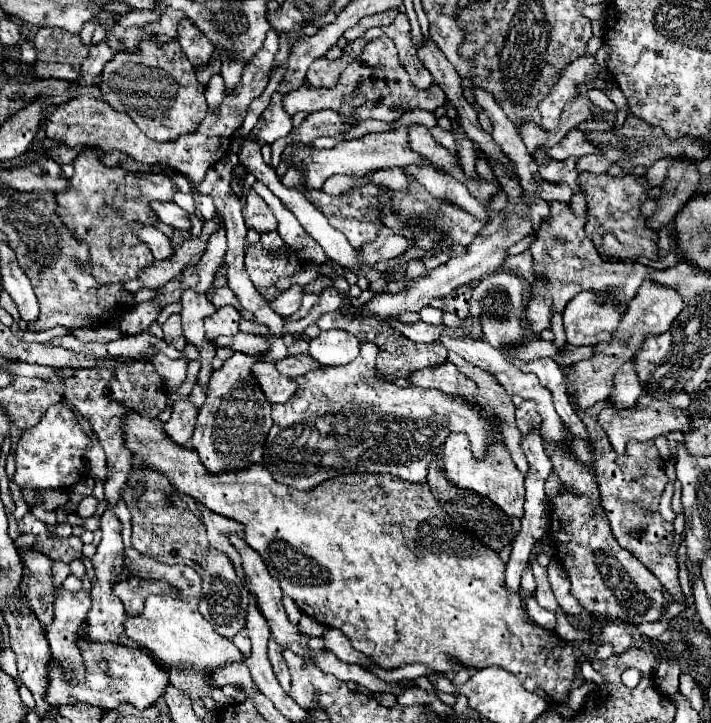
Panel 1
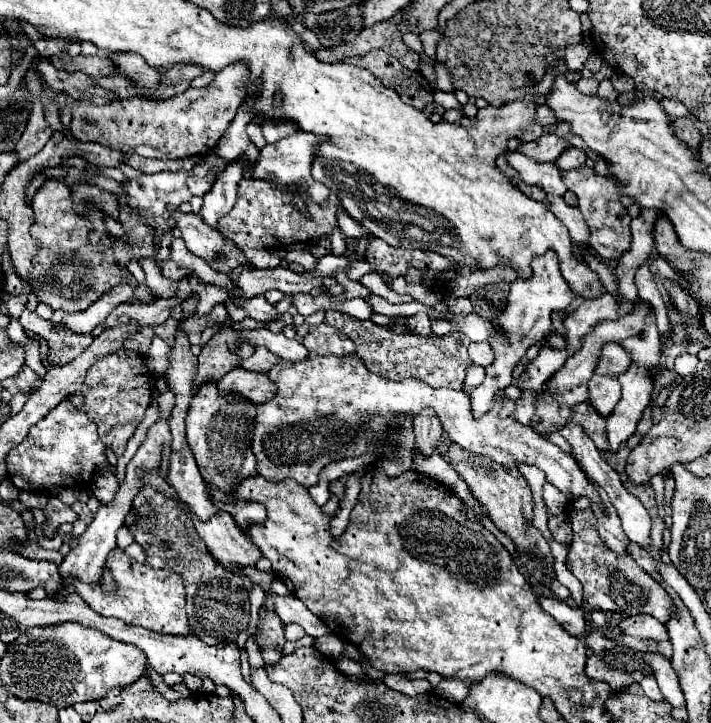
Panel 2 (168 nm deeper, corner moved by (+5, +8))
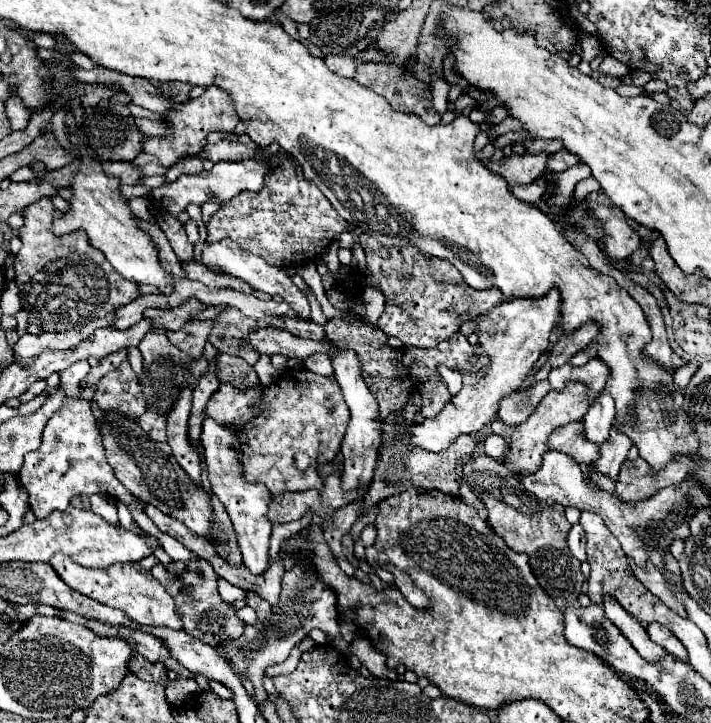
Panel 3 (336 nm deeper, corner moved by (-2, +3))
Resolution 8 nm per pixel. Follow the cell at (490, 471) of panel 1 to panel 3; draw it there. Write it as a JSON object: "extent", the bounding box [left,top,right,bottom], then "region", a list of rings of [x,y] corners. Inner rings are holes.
{"extent":[462,455,584,603],"region":[[[480,455],[464,463],[462,475],[464,481],[476,493],[480,493],[480,499],[488,509],[488,523],[492,529],[506,541],[512,551],[528,553],[532,573],[546,589],[546,593],[554,599],[562,597],[566,603],[572,603],[574,597],[580,595],[584,577],[580,571],[580,561],[572,557],[566,545],[566,533],[572,525],[564,517],[564,507],[548,505],[544,499],[538,499],[534,493],[526,491],[502,461],[496,461],[488,455]]]}

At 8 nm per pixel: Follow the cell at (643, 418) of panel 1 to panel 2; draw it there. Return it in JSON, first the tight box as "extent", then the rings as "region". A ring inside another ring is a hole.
{"extent":[573,402,607,450],"region":[[[587,402],[573,406],[573,420],[583,426],[587,436],[595,442],[599,450],[607,450],[607,436],[605,436],[605,416],[599,416]]]}

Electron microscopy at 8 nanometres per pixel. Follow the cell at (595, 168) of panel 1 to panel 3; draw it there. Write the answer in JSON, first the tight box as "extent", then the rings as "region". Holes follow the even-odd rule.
{"extent":[548,149,580,171],"region":[[[562,149],[562,151],[554,153],[554,155],[550,155],[548,169],[550,171],[564,171],[566,167],[572,167],[572,165],[578,165],[578,163],[580,163],[580,157],[578,155]]]}

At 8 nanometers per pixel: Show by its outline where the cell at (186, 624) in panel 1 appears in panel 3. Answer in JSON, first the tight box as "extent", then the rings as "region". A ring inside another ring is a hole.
{"extent":[50,553,182,629],"region":[[[58,553],[50,561],[54,571],[64,579],[68,587],[74,591],[88,595],[90,599],[96,599],[108,607],[120,609],[128,615],[130,621],[138,625],[152,625],[152,627],[170,627],[170,629],[182,629],[182,619],[178,615],[174,599],[170,599],[168,591],[160,581],[156,581],[150,571],[144,571],[140,563],[116,563],[105,568],[88,568],[72,563],[66,559],[66,555]]]}

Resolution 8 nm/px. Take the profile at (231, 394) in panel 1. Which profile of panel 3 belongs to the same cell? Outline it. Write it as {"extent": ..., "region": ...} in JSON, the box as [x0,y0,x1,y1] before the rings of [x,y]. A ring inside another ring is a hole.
{"extent":[200,417,272,573],"region":[[[206,417],[204,425],[202,425],[202,435],[200,435],[200,447],[206,459],[206,471],[208,471],[208,481],[212,487],[212,493],[222,501],[222,505],[226,507],[232,523],[234,523],[234,531],[238,537],[238,545],[244,557],[244,565],[252,571],[252,573],[262,573],[268,569],[268,549],[270,549],[270,531],[272,531],[272,523],[268,519],[268,503],[270,503],[270,491],[264,485],[250,485],[246,481],[244,467],[242,467],[242,441],[240,435],[244,431],[236,425],[218,425],[214,423],[214,419]]]}

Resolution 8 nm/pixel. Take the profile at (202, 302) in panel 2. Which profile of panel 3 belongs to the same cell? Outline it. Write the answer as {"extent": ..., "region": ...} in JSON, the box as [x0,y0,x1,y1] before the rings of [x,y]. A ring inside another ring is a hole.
{"extent":[144,297,206,331],"region":[[[190,297],[174,309],[148,309],[144,317],[150,317],[154,321],[154,327],[158,329],[178,331],[186,321],[192,321],[204,309],[206,309],[204,303],[200,303],[196,297]]]}

